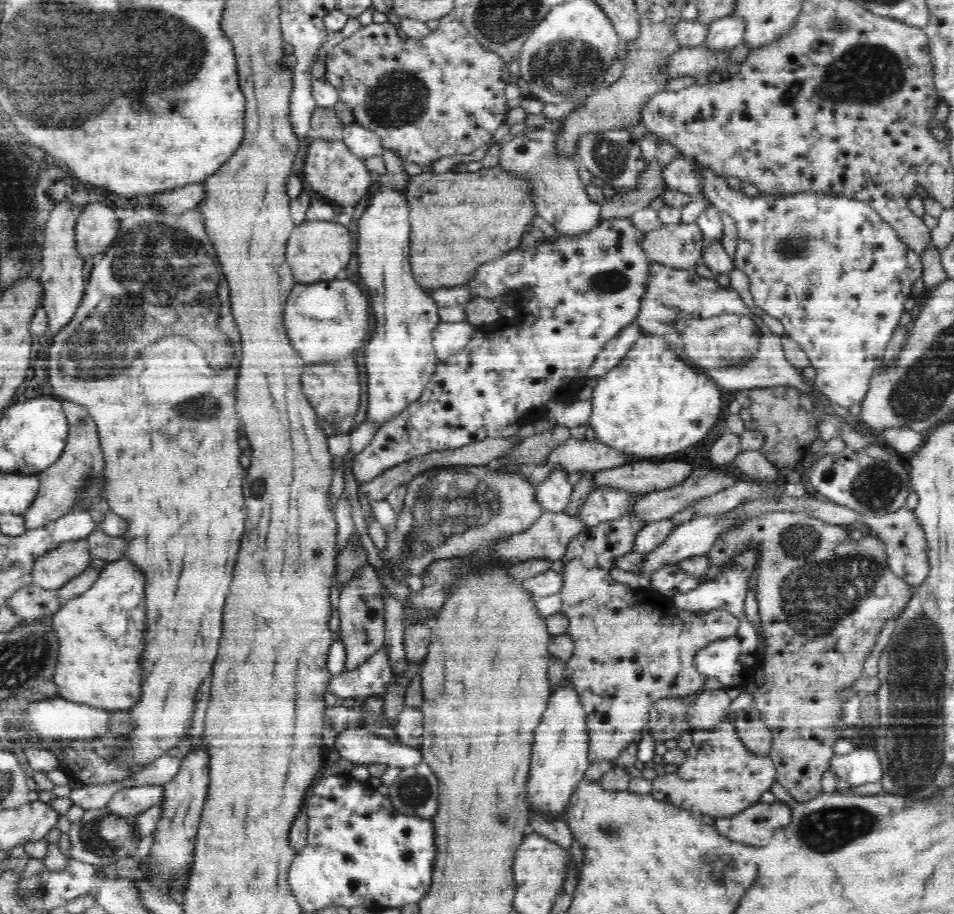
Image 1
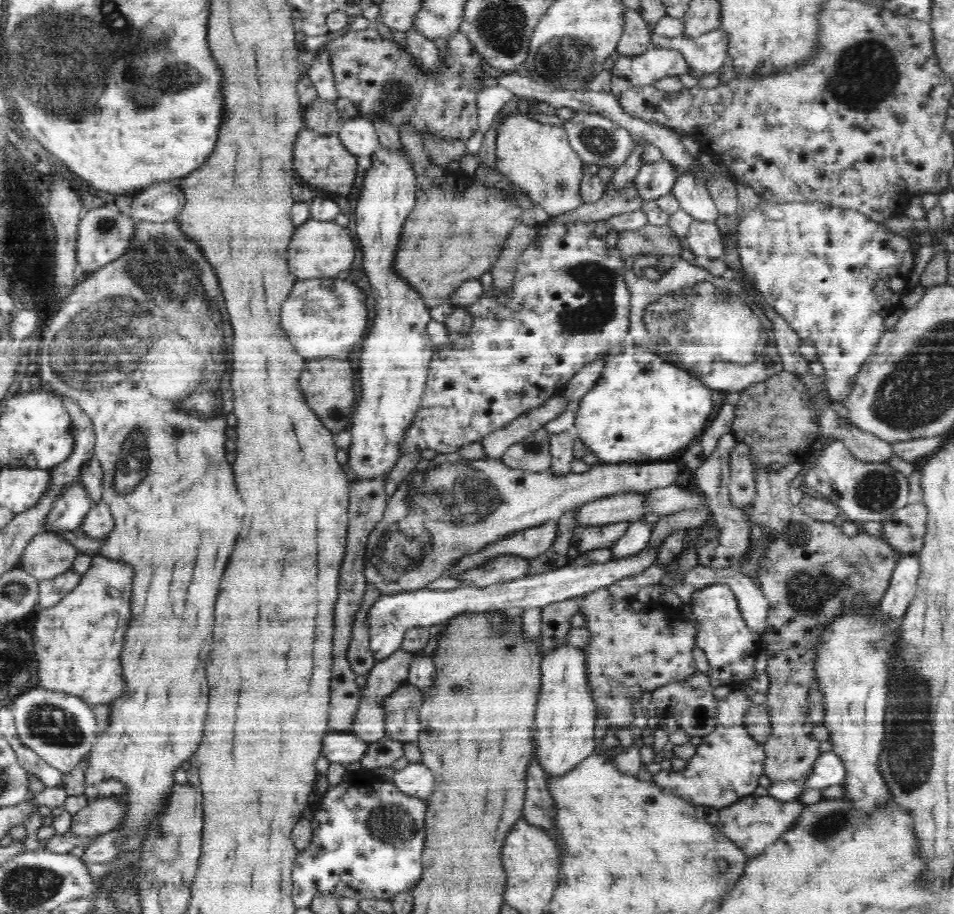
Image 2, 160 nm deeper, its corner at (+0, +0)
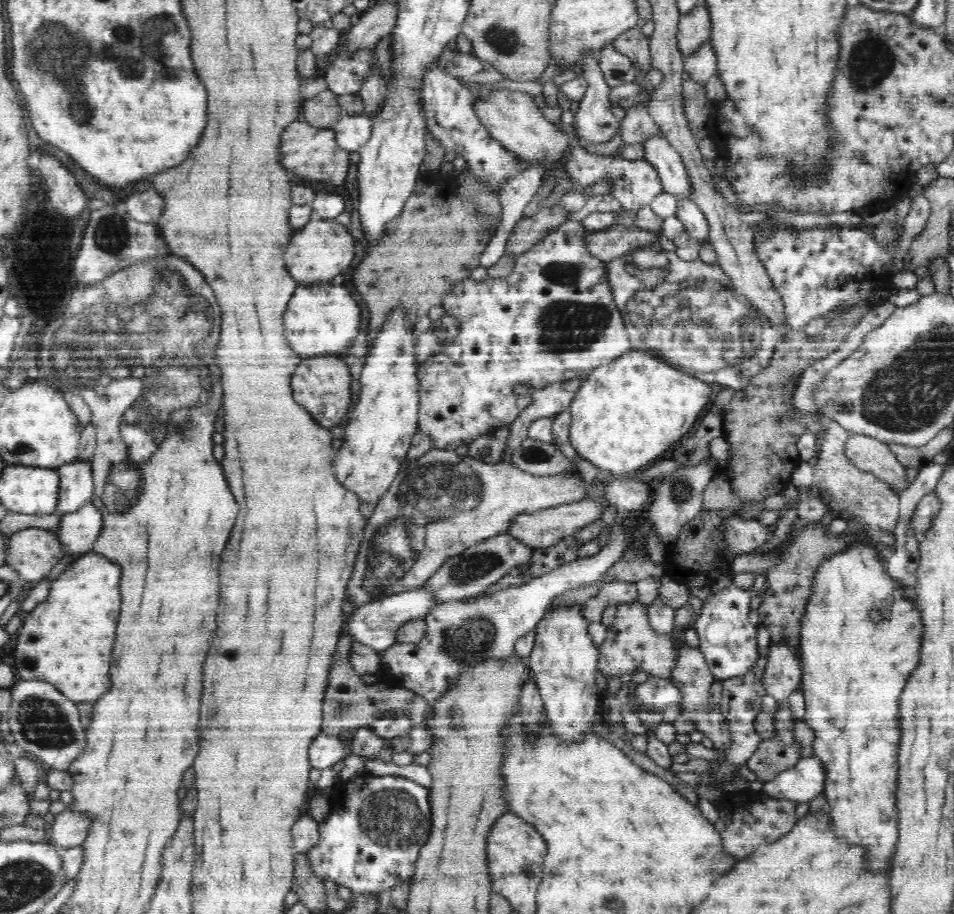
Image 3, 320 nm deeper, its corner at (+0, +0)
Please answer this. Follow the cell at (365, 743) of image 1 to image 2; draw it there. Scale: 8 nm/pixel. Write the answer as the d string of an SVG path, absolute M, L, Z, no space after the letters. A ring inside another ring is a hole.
M332 733L324 735L322 756L330 763L343 764L347 767L355 767L366 752L369 743L360 740L354 733Z

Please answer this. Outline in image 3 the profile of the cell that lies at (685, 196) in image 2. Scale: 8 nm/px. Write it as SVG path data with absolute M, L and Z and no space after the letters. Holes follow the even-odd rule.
M652 135L643 142L643 159L659 173L664 191L676 196L680 202L694 198L694 187L690 181L683 158L666 137Z

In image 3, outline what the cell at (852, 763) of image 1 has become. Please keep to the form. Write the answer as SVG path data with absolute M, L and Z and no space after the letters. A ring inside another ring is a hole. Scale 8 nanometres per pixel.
M813 756L803 758L798 764L783 770L774 780L763 783L764 792L778 800L807 802L823 792L824 765Z

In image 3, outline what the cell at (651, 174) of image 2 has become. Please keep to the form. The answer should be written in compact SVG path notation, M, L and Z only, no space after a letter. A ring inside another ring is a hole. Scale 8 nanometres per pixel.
M582 143L576 145L572 150L570 160L566 162L566 169L575 184L584 187L607 180L610 183L609 193L620 202L626 211L638 211L644 206L649 206L652 199L663 191L658 171L643 158L637 161L629 161L622 157L595 154L589 152L586 145Z

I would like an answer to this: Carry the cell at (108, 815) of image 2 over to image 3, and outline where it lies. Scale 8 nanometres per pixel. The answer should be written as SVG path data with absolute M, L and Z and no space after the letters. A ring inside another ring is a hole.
M66 808L55 815L54 822L47 826L50 831L51 843L59 850L81 846L90 834L92 815L84 811Z

